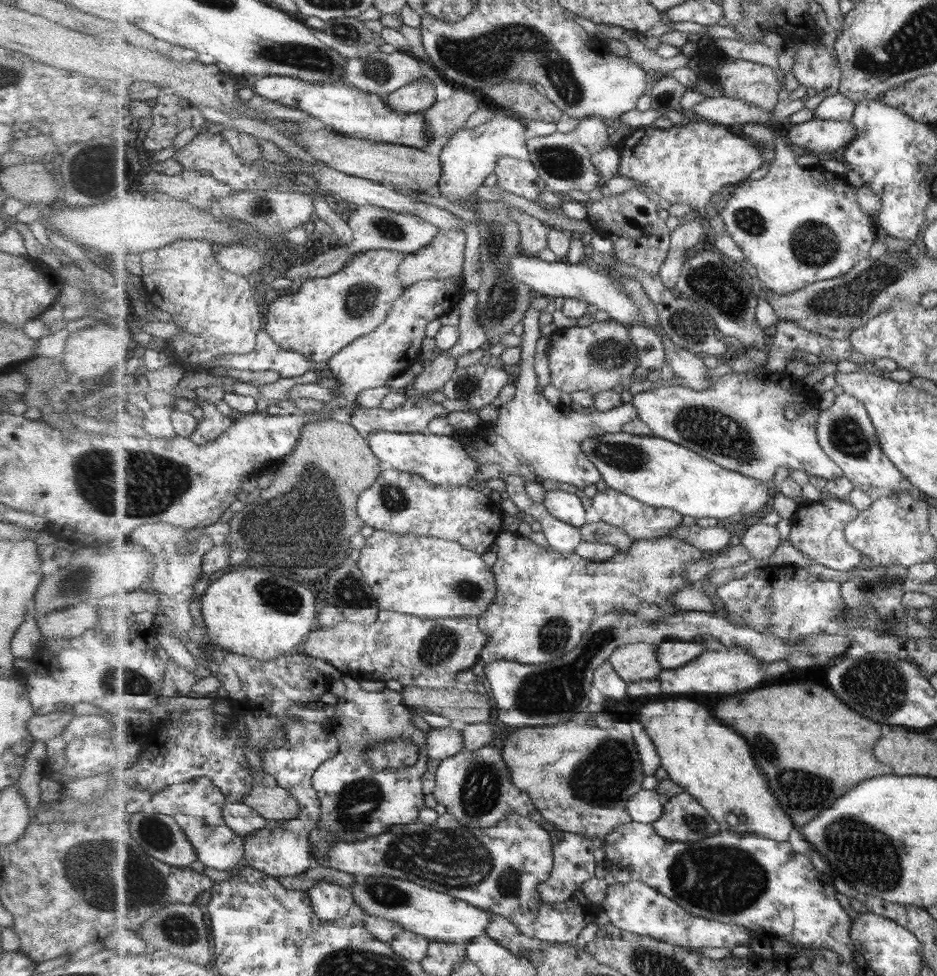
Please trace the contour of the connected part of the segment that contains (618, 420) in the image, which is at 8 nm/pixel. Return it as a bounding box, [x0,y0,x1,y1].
[455,306,640,489]

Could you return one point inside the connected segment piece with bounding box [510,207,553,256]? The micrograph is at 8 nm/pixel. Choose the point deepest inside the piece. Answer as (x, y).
(534, 236)

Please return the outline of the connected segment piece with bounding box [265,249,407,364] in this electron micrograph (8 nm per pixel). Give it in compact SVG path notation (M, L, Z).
M368 250L359 256L357 254L352 261L331 276L305 280L295 296L279 293L277 299L267 306L265 331L273 337L278 348L299 352L316 363L328 364L341 350L357 339L375 333L388 320L394 304L407 289L402 278L398 277L406 255L396 250Z

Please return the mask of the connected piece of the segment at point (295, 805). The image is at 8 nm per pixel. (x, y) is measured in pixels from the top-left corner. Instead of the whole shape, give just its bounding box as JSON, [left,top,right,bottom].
[245,769,301,822]

